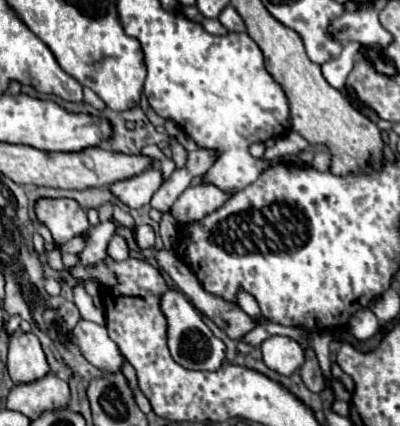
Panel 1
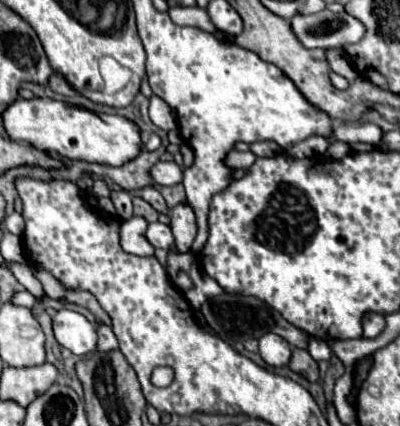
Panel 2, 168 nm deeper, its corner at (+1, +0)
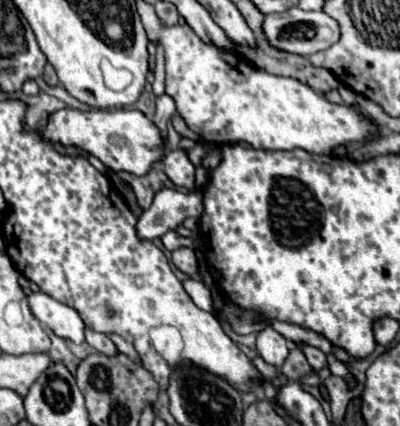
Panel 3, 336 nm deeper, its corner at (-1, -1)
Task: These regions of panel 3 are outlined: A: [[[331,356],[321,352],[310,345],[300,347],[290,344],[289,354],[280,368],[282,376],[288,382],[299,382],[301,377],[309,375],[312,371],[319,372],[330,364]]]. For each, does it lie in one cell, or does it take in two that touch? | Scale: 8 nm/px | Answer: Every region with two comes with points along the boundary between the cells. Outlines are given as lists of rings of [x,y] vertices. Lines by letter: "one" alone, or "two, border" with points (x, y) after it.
A: two, border (300, 347), (299, 349), (306, 357), (307, 363), (312, 370)

